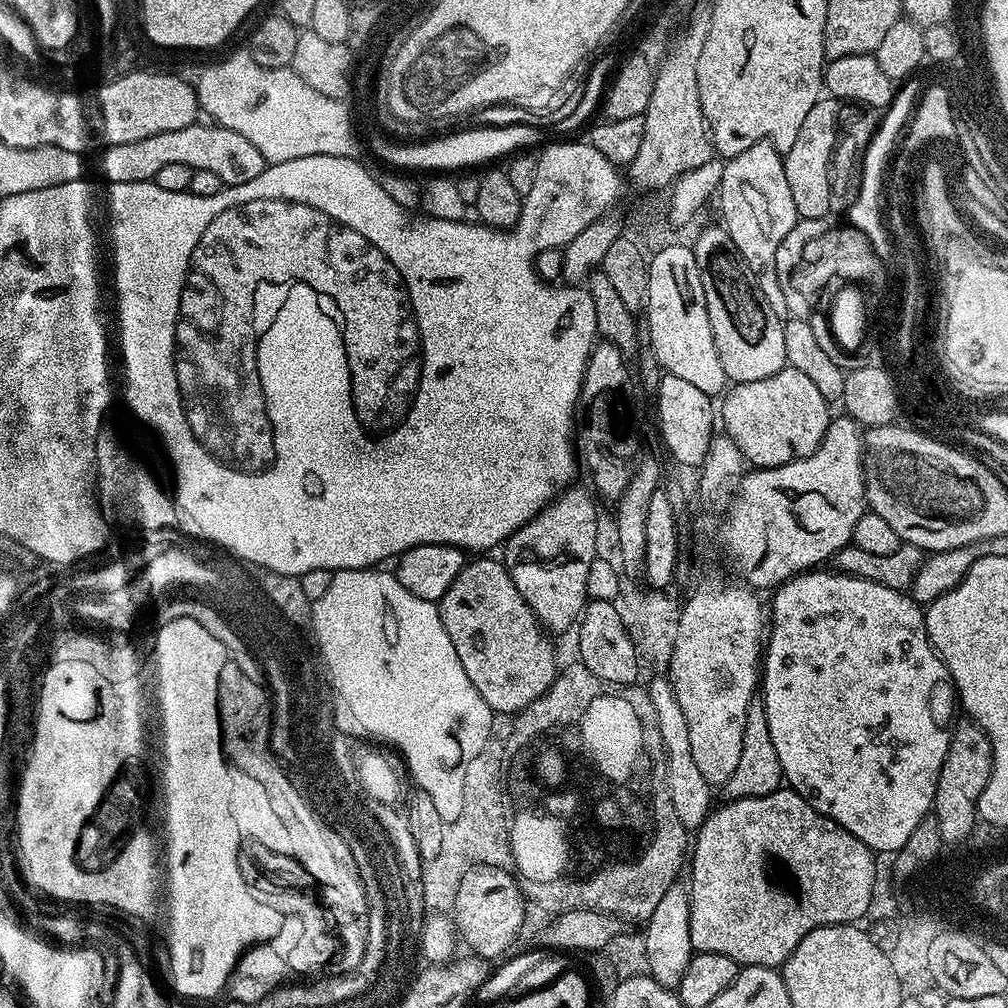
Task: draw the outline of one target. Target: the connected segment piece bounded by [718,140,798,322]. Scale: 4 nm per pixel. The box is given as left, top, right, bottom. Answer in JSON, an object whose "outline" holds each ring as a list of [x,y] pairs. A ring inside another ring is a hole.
{"outline":[[[763,140],[742,150],[742,154],[731,157],[724,165],[719,198],[720,216],[724,219],[721,220],[722,227],[730,234],[738,254],[746,262],[748,273],[756,279],[764,304],[782,322],[789,319],[785,295],[775,273],[775,255],[798,217],[790,194],[790,182],[786,182],[783,155],[773,144]]]}

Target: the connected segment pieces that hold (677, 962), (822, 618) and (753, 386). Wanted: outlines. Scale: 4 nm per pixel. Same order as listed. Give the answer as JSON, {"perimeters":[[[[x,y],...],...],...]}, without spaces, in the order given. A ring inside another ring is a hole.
{"perimeters":[[[[682,872],[666,890],[652,912],[652,916],[646,921],[646,932],[644,931],[642,936],[649,975],[653,976],[660,985],[671,989],[679,987],[689,960],[694,955],[689,932],[689,902],[691,900],[692,877],[689,873]]],[[[824,570],[801,571],[784,581],[774,592],[776,597],[772,600],[772,612],[770,608],[772,637],[769,640],[767,637],[766,651],[762,656],[762,703],[770,726],[770,738],[774,742],[774,750],[778,750],[778,762],[784,771],[787,787],[802,797],[814,811],[829,816],[835,824],[841,824],[850,834],[858,837],[873,853],[895,854],[933,811],[942,762],[954,731],[954,681],[939,652],[928,639],[924,612],[911,595],[878,586],[878,582],[863,580],[861,576],[846,576],[832,570],[820,571]]],[[[787,366],[778,374],[770,378],[762,378],[758,382],[732,384],[723,393],[723,400],[724,405],[721,408],[719,405],[718,408],[719,419],[720,416],[724,419],[723,431],[738,446],[745,461],[756,468],[781,468],[784,464],[808,456],[824,440],[830,423],[829,401],[824,400],[822,394],[818,394],[814,382],[810,382],[806,374],[798,374],[798,370]]]]}

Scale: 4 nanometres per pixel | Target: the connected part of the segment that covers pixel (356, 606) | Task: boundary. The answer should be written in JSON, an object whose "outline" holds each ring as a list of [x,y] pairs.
{"outline":[[[376,566],[342,568],[333,571],[330,590],[326,590],[326,594],[322,594],[322,598],[315,600],[316,629],[319,630],[319,641],[324,644],[324,653],[326,654],[324,661],[328,662],[333,669],[331,675],[334,677],[334,683],[340,684],[344,706],[350,713],[351,719],[369,737],[381,736],[382,739],[389,740],[390,743],[400,747],[400,752],[404,755],[404,760],[408,763],[413,778],[416,779],[415,787],[419,791],[430,794],[434,806],[438,809],[438,814],[442,814],[442,818],[449,822],[458,818],[459,811],[462,810],[467,767],[470,766],[470,762],[474,761],[474,758],[478,757],[480,752],[489,747],[488,731],[492,728],[494,713],[492,707],[482,698],[482,694],[478,694],[478,690],[474,690],[470,678],[466,678],[466,670],[462,670],[462,662],[458,658],[454,642],[450,642],[450,634],[446,634],[446,630],[442,626],[439,607],[431,600],[414,598],[414,594],[410,594],[410,590],[406,590],[406,586],[402,586],[402,582],[398,582],[398,578],[391,571],[380,571],[384,570]]]}

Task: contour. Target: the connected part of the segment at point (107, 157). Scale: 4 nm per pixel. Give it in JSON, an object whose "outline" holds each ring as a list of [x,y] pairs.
{"outline":[[[197,122],[182,130],[170,130],[142,138],[133,144],[105,147],[99,153],[100,172],[105,176],[103,179],[109,184],[152,182],[162,166],[170,166],[174,162],[182,162],[182,166],[190,166],[194,170],[210,170],[222,178],[225,186],[250,182],[250,178],[258,178],[258,174],[262,174],[266,161],[254,142],[246,142],[242,134],[223,128],[215,122],[204,123],[208,124]]]}

